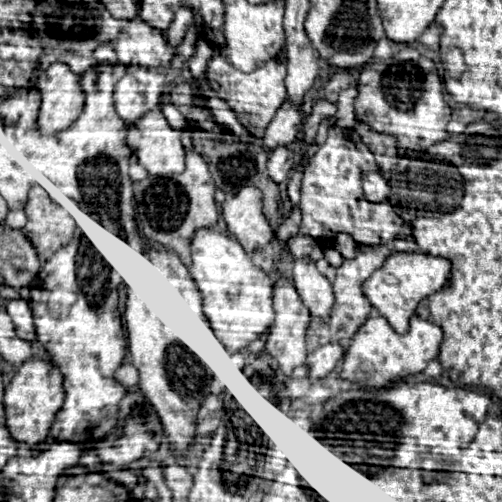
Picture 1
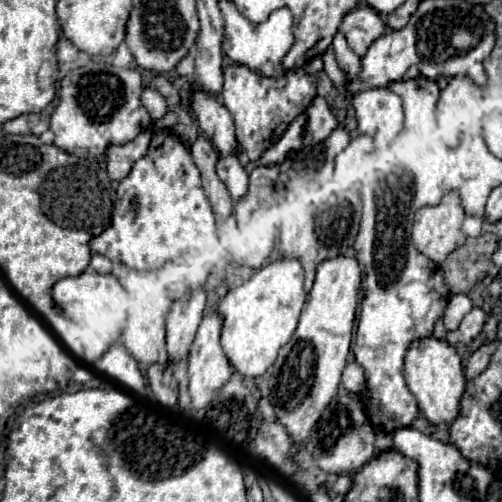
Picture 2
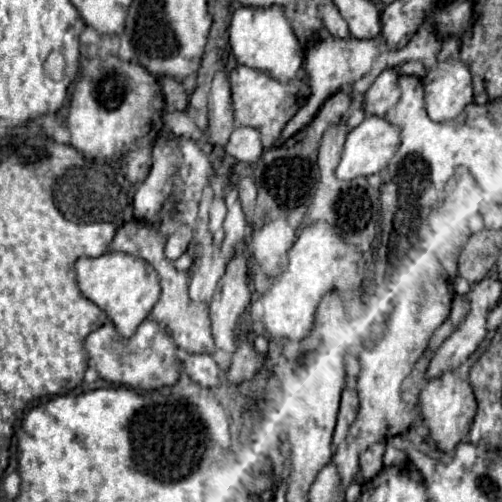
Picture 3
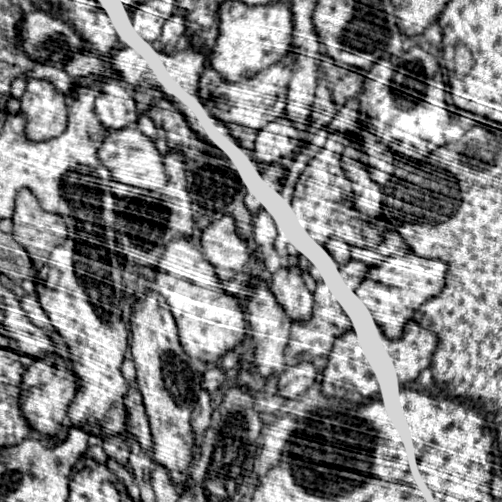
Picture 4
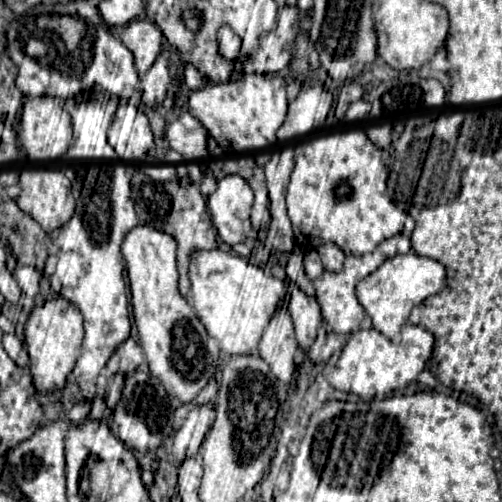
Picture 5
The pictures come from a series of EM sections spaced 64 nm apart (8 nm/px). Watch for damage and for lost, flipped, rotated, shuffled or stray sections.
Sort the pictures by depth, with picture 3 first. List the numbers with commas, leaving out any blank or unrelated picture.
3, 4, 1, 2, 5

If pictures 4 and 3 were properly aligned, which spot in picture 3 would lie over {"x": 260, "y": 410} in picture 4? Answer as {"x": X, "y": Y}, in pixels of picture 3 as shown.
{"x": 232, "y": 397}

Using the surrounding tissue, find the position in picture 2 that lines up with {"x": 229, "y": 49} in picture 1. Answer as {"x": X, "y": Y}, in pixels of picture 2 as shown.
{"x": 288, "y": 66}

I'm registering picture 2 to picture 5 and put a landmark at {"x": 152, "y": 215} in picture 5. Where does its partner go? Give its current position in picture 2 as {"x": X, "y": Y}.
{"x": 336, "y": 235}

